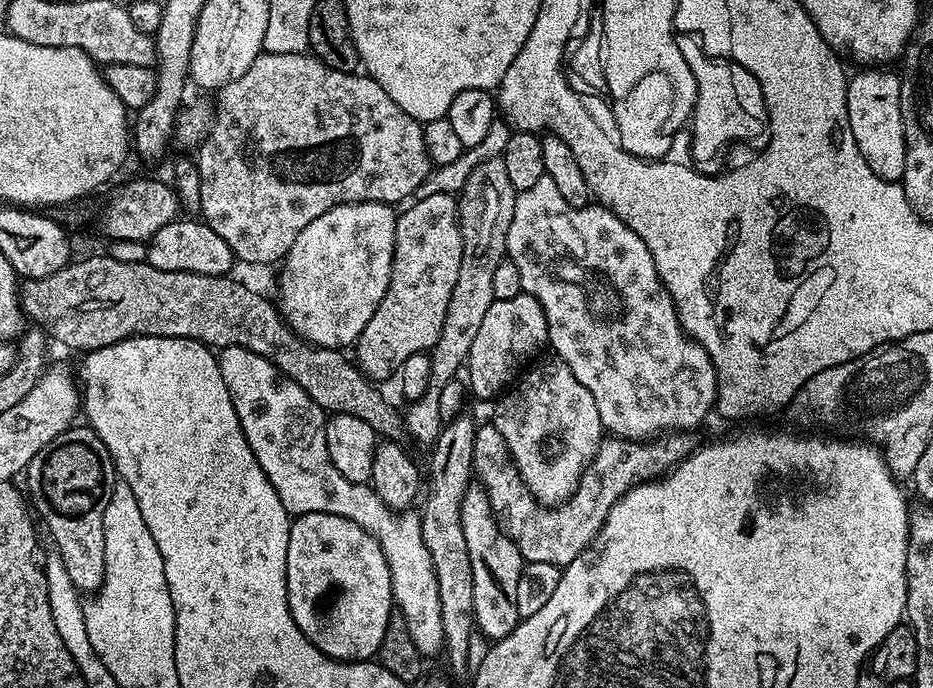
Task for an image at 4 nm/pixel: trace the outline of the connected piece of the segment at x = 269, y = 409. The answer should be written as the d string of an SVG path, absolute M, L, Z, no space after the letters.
M230 346L229 348L219 349L218 359L220 369L222 370L222 382L226 382L226 390L230 390L230 402L234 402L234 414L238 414L238 422L246 434L246 442L250 442L250 450L254 450L254 458L258 458L258 466L262 466L266 478L270 478L270 486L274 486L278 498L282 498L282 506L286 506L289 517L305 516L311 512L338 514L338 518L346 518L350 522L362 526L362 530L366 530L366 534L373 536L378 542L378 546L382 546L382 554L386 554L386 562L390 566L392 599L395 607L398 609L398 614L402 618L406 618L406 626L410 629L410 638L414 638L414 646L418 646L420 655L425 658L431 658L436 651L439 653L444 647L444 635L442 634L442 598L438 598L438 578L434 578L434 566L430 562L430 550L426 550L426 542L422 542L419 515L412 510L399 512L388 508L386 502L382 502L382 498L378 498L378 494L372 488L371 483L359 484L358 482L350 482L348 478L342 478L342 474L339 473L334 466L334 462L330 462L330 454L326 450L326 426L324 425L326 413L315 404L314 399L310 398L310 395L307 394L306 390L304 390L298 382L292 381L266 358L251 353L250 350L243 349L242 346Z

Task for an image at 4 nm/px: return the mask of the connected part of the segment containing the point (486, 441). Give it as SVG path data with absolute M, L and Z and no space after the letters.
M481 423L474 438L472 471L475 479L488 492L490 506L496 511L504 533L518 546L525 562L550 562L561 566L574 562L582 550L591 546L592 540L602 530L610 510L632 488L667 476L680 461L691 456L694 443L688 434L661 434L647 442L608 438L601 443L580 476L578 486L565 504L545 506L532 497L524 479L508 453L506 438L498 434L495 423Z

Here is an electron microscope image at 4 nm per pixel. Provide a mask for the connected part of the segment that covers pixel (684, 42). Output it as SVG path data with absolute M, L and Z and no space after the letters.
M677 35L678 50L682 50L682 58L686 58L686 66L690 66L690 74L694 74L696 83L696 105L692 107L690 129L692 128L692 160L697 169L704 170L712 164L731 144L739 140L759 141L765 135L758 130L758 122L742 112L736 102L730 72L724 70L725 61L713 58L704 50L703 44L695 36Z

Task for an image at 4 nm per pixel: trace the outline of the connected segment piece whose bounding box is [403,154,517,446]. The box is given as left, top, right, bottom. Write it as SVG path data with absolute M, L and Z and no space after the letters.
M493 154L476 164L466 178L466 186L458 196L460 210L460 233L462 234L462 266L458 266L458 282L450 294L450 306L442 334L438 342L430 349L430 382L427 393L407 405L403 413L405 430L409 437L418 443L431 446L436 443L440 429L445 421L439 413L438 400L446 384L457 379L468 363L470 346L478 335L478 326L482 326L482 317L495 302L494 269L498 262L506 259L508 247L506 234L510 230L510 218L514 218L516 201L514 186L510 186L510 177L506 174L506 162L503 155Z

